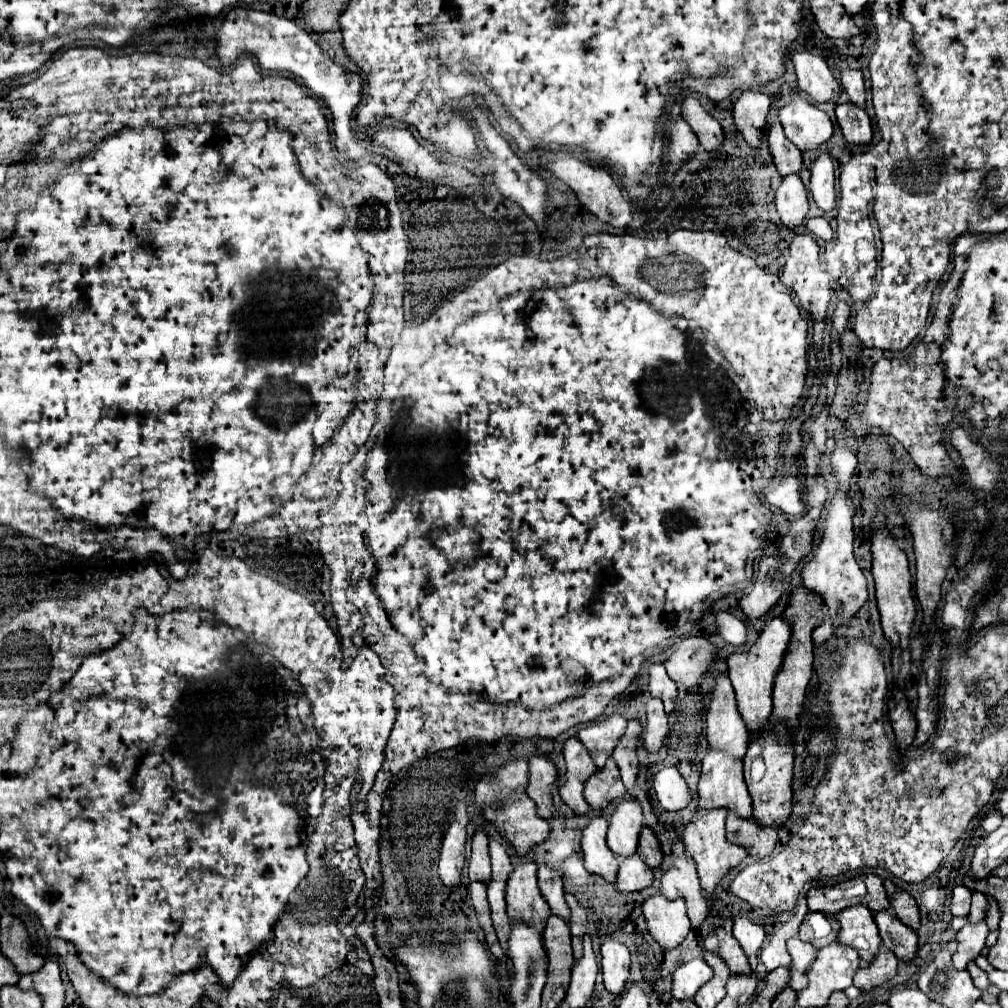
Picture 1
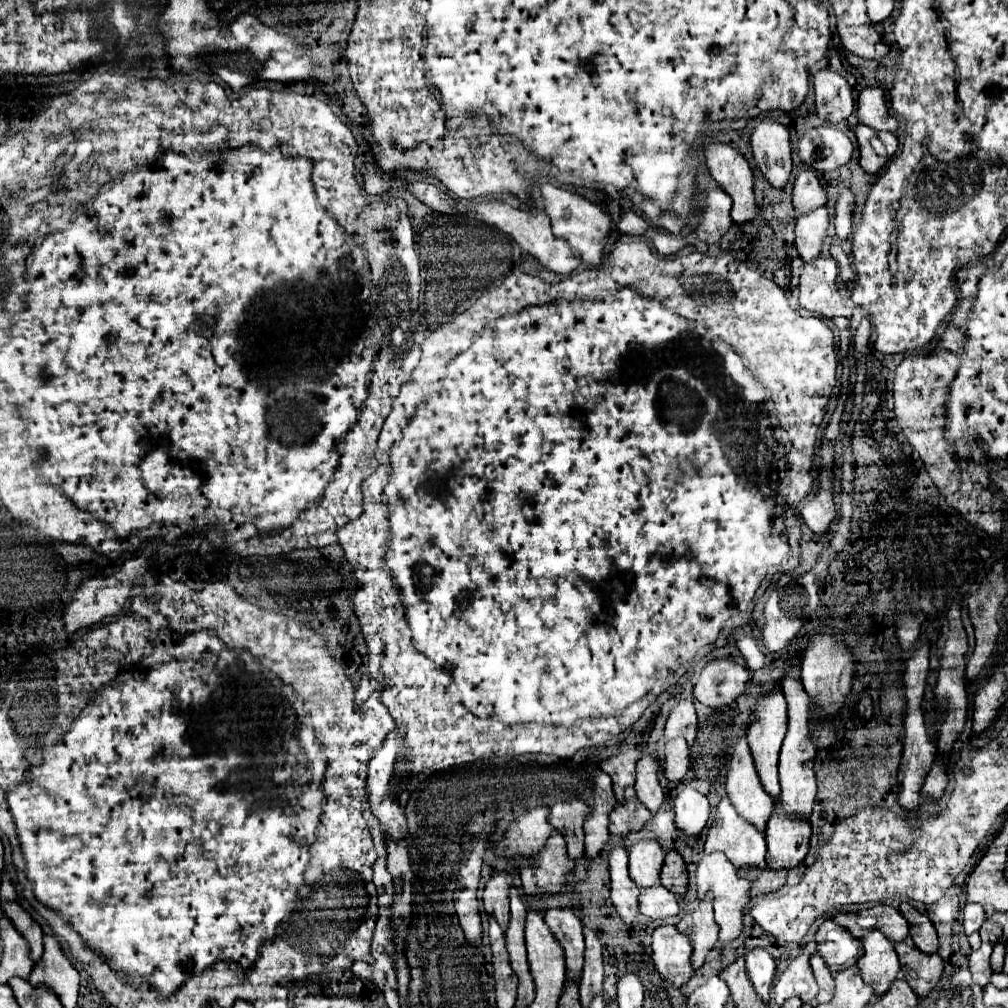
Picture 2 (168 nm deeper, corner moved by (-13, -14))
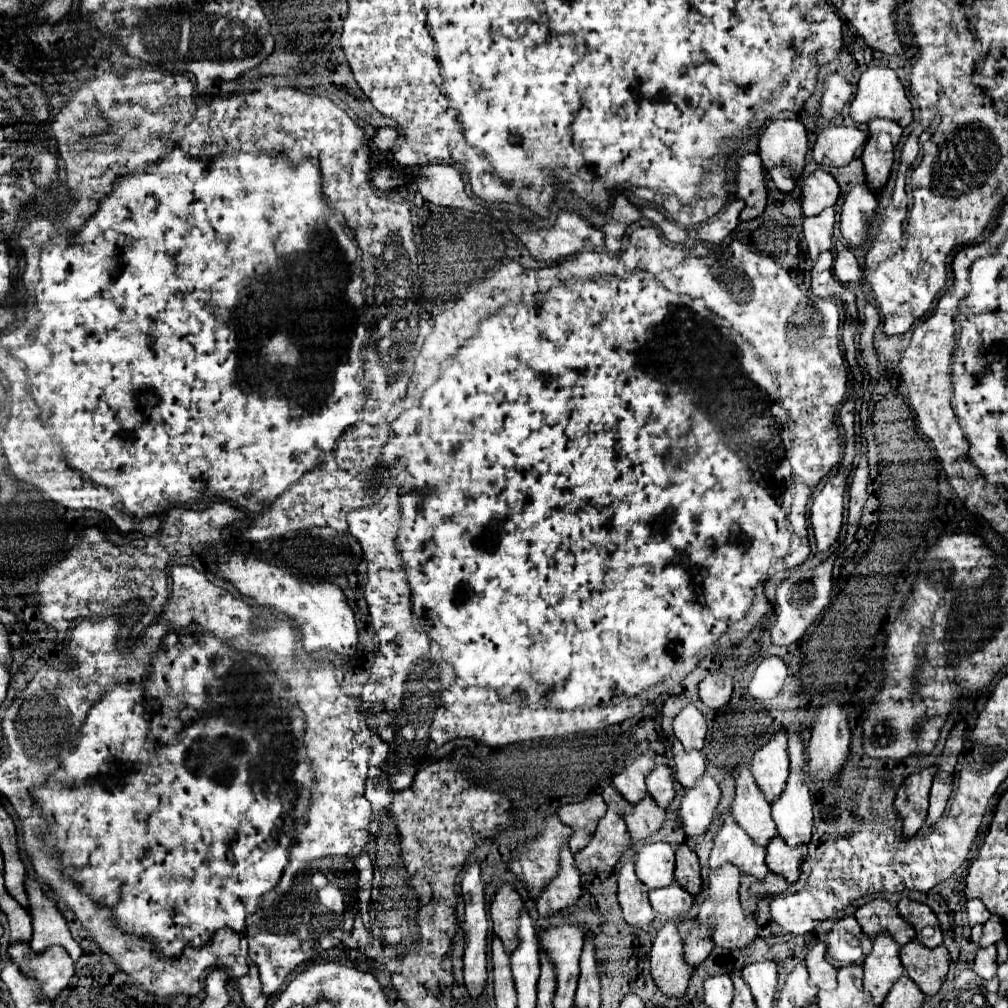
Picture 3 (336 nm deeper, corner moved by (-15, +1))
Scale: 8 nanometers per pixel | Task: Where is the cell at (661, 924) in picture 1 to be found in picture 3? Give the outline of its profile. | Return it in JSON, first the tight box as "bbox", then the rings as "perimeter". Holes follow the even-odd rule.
{"bbox":[649,922,695,998],"perimeter":[[[667,922],[657,932],[649,960],[657,988],[669,998],[683,998],[695,968],[683,960],[683,942],[679,940],[679,932],[673,922]]]}

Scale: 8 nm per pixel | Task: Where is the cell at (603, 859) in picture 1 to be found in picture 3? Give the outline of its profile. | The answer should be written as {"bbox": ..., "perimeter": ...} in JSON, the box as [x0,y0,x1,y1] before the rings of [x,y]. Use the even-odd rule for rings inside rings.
{"bbox":[619,862,655,928],"perimeter":[[[625,862],[619,870],[619,904],[625,922],[633,928],[647,928],[655,920],[647,892],[649,888],[635,876],[633,862]]]}

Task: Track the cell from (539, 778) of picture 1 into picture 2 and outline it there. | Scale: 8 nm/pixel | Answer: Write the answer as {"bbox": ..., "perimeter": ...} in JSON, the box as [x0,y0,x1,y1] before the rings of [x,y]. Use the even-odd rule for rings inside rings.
{"bbox":[549,799,589,859],"perimeter":[[[559,799],[549,811],[549,823],[565,837],[571,859],[583,855],[583,821],[589,811],[579,799]]]}

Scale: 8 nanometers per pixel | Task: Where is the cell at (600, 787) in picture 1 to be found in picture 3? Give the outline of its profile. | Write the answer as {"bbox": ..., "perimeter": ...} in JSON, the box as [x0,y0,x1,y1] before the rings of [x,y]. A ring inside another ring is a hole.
{"bbox":[625,796,667,842],"perimeter":[[[647,796],[639,804],[635,804],[635,812],[629,814],[625,818],[625,822],[627,822],[631,838],[643,842],[647,836],[661,830],[665,818],[667,818],[667,810],[657,806],[655,800],[651,800],[651,796]]]}

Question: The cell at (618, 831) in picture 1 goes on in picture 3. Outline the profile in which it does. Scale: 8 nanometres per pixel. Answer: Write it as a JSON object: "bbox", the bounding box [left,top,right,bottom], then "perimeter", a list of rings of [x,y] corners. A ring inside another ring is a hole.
{"bbox":[635,842,675,888],"perimeter":[[[655,842],[645,844],[639,850],[639,858],[635,862],[637,878],[647,888],[663,888],[675,882],[675,852],[671,844]]]}

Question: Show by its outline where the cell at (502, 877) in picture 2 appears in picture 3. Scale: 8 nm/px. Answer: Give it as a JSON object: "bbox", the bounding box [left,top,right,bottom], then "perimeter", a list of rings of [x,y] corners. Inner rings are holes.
{"bbox":[491,886,523,954],"perimeter":[[[501,886],[491,904],[491,918],[493,930],[507,948],[507,954],[515,950],[515,944],[519,944],[519,940],[515,940],[515,928],[519,928],[521,910],[523,910],[521,896],[511,886]]]}

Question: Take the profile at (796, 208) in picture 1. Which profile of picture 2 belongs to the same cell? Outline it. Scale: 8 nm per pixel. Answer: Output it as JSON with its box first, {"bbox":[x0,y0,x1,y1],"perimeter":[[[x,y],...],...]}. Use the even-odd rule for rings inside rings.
{"bbox":[795,207,829,261],"perimeter":[[[819,207],[809,215],[797,215],[795,247],[803,257],[803,261],[811,261],[819,255],[821,243],[827,235],[827,227],[829,227],[829,213],[825,207]]]}

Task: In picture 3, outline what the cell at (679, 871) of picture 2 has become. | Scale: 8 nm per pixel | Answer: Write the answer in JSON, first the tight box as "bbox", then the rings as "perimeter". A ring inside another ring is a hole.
{"bbox":[675,844,703,896],"perimeter":[[[681,844],[677,848],[677,868],[675,868],[675,878],[677,882],[693,896],[697,896],[703,888],[703,882],[701,882],[701,874],[699,874],[699,858],[697,854],[687,846],[687,844]]]}

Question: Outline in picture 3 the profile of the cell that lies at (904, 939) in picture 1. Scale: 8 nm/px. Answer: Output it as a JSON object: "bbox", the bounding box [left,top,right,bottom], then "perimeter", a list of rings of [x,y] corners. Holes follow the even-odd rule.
{"bbox":[901,940,949,996],"perimeter":[[[913,940],[901,948],[901,962],[909,978],[925,992],[925,996],[933,996],[947,978],[949,952],[945,946],[931,950]]]}

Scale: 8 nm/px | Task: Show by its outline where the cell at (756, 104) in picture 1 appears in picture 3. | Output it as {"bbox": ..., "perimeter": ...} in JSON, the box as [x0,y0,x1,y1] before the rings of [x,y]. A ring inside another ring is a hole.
{"bbox":[759,120,807,194],"perimeter":[[[773,120],[759,140],[759,156],[763,160],[765,172],[771,176],[779,192],[791,194],[795,182],[801,178],[807,156],[807,132],[799,120]]]}

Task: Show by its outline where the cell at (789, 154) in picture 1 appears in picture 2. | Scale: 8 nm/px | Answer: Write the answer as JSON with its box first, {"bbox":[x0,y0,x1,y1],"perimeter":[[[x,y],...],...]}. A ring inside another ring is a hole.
{"bbox":[793,169,827,213],"perimeter":[[[801,169],[793,187],[793,207],[797,213],[811,213],[827,203],[827,195],[813,169]]]}

